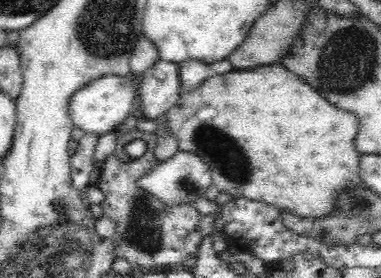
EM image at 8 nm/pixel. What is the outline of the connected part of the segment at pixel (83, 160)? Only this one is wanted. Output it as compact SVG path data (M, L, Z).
M88 134L77 141L77 152L70 157L71 183L80 191L89 186L90 174L95 168L94 153L100 136Z

